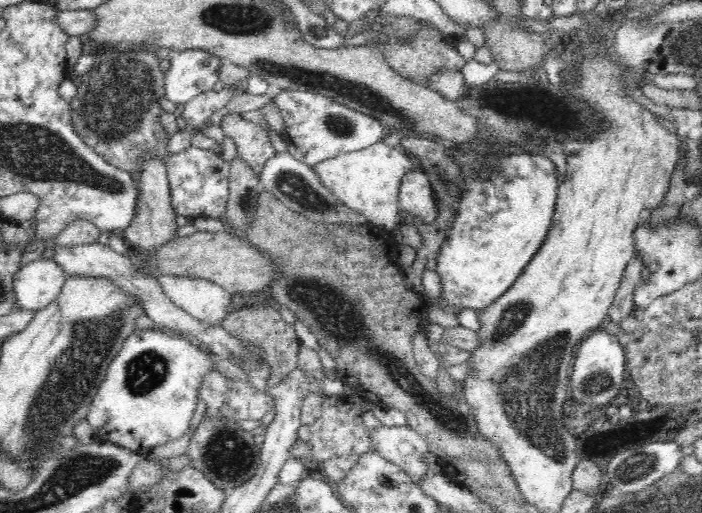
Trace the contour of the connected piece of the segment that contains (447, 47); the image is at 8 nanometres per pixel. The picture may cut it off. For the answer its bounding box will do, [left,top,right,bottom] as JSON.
[383,21,466,85]

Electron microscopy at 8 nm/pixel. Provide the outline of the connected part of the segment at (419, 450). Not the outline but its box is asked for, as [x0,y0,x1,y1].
[372,426,430,484]

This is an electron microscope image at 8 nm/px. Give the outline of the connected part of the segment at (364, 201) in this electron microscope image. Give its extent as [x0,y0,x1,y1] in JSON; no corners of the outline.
[313,141,417,232]

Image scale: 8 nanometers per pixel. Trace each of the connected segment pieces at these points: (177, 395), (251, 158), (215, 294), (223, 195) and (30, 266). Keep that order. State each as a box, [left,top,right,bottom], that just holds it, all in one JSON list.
[[86,327,216,456],[221,114,277,176],[156,276,234,327],[163,146,230,219],[13,257,67,311]]

